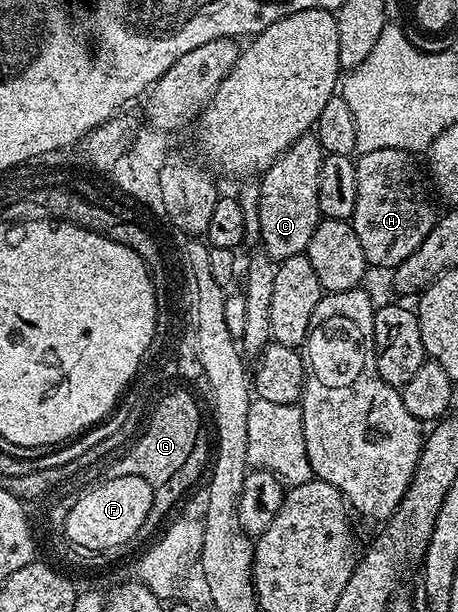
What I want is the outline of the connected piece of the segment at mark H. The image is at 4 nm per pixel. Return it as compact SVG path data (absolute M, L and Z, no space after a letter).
M379 149L357 159L358 197L350 221L371 267L395 268L417 250L435 222L436 211L413 158L407 150Z

